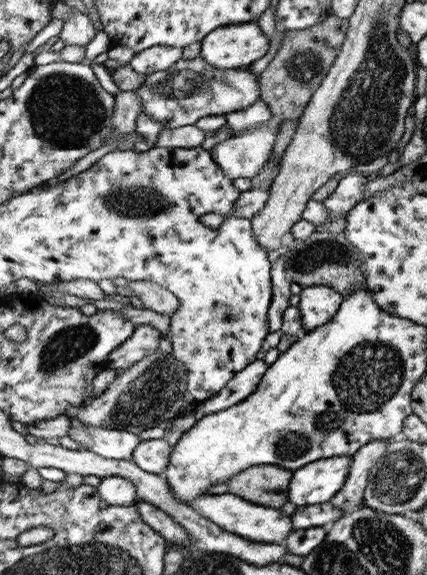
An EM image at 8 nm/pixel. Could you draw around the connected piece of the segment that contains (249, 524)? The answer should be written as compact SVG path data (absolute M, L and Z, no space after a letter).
M232 493L204 494L192 500L191 504L206 520L214 522L226 532L250 541L282 544L295 530L293 519L281 509L253 503L250 500L243 499L241 495Z

